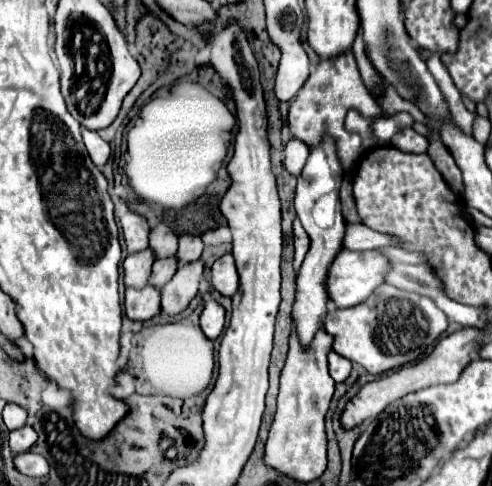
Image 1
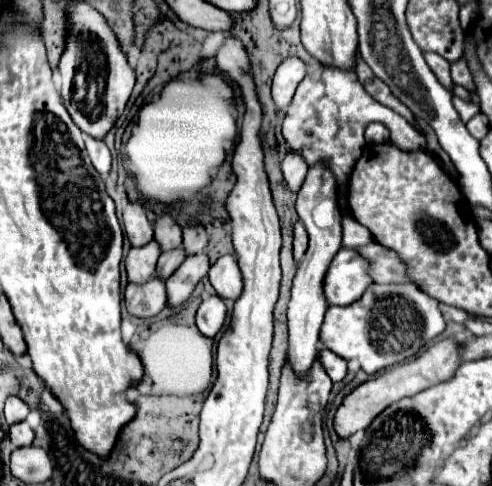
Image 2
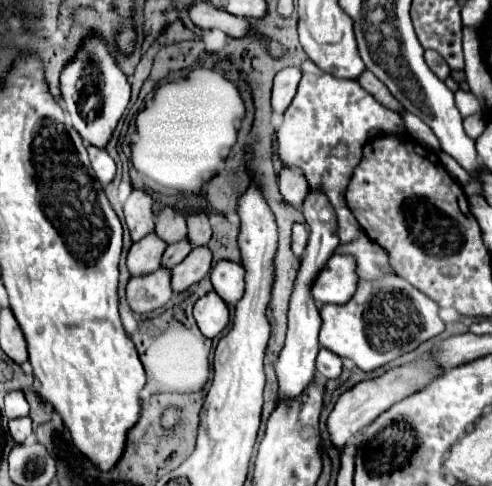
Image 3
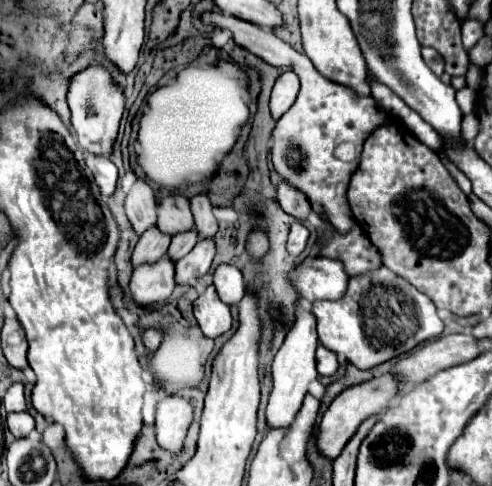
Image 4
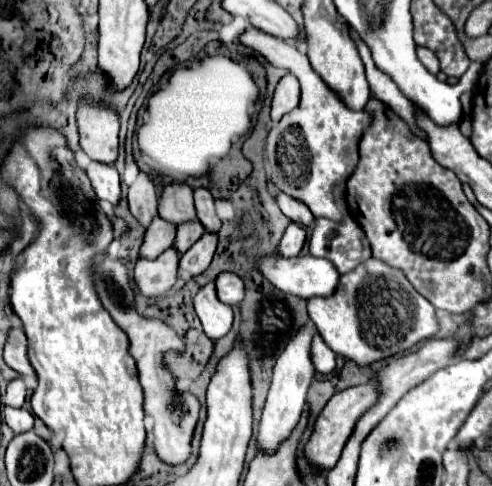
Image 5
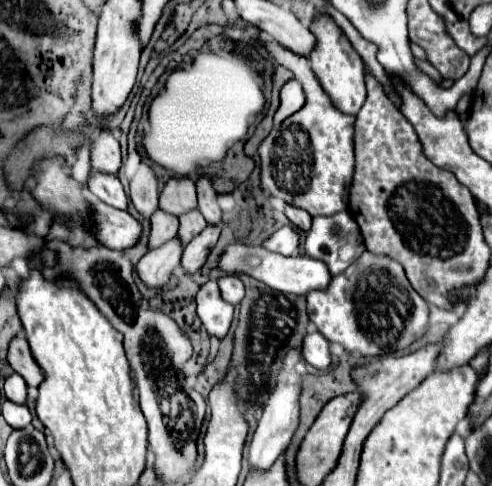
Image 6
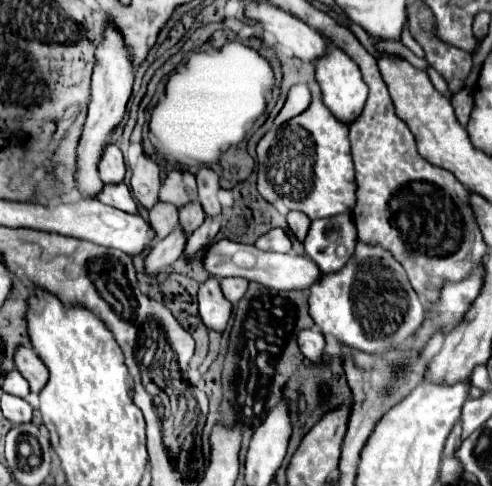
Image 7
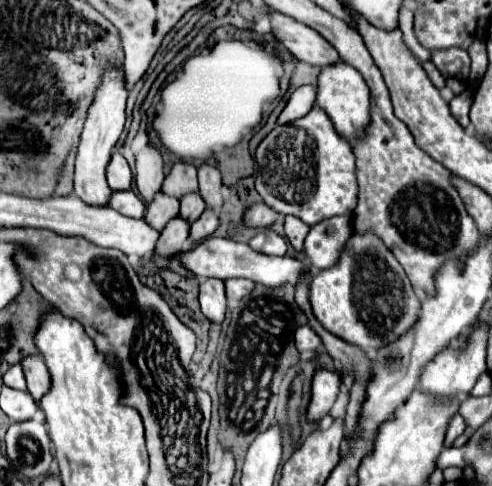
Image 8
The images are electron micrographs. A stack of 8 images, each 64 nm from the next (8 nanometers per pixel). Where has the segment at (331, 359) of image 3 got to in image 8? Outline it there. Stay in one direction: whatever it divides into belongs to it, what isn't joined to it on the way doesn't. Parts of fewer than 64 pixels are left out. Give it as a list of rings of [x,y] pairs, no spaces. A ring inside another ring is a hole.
[[[300,326],[294,332],[294,342],[296,342],[298,352],[306,352],[306,350],[308,352],[316,352],[322,340],[320,340],[320,336],[310,326]]]

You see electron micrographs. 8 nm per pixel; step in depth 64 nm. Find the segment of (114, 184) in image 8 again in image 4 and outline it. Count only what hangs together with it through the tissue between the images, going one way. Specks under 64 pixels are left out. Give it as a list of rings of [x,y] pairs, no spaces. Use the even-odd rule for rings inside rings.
[[[88,68],[74,76],[68,90],[68,106],[72,110],[72,126],[76,140],[84,152],[96,156],[112,154],[112,144],[118,136],[120,118],[124,112],[124,92],[110,80],[110,74],[102,68]]]

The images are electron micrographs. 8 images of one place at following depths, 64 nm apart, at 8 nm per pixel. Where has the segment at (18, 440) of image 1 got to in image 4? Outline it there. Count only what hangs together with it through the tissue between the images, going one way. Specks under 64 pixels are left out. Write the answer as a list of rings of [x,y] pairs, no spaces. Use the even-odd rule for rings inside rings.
[[[28,412],[8,414],[8,428],[16,438],[26,438],[34,432],[34,418]]]

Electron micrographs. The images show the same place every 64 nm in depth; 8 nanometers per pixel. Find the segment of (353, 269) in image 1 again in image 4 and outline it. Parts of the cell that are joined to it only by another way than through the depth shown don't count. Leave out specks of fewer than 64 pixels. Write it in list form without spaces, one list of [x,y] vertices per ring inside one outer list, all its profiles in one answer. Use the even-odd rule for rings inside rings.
[[[304,258],[288,274],[290,286],[308,302],[342,298],[348,278],[344,266],[330,258]]]

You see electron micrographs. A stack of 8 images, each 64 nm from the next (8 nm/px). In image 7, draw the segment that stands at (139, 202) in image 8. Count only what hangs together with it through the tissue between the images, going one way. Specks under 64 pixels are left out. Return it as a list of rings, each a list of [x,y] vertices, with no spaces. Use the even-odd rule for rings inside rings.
[[[106,184],[104,190],[98,194],[98,200],[108,204],[108,206],[112,206],[112,208],[122,210],[122,212],[138,214],[136,198],[132,196],[128,186],[124,186],[124,184]]]

